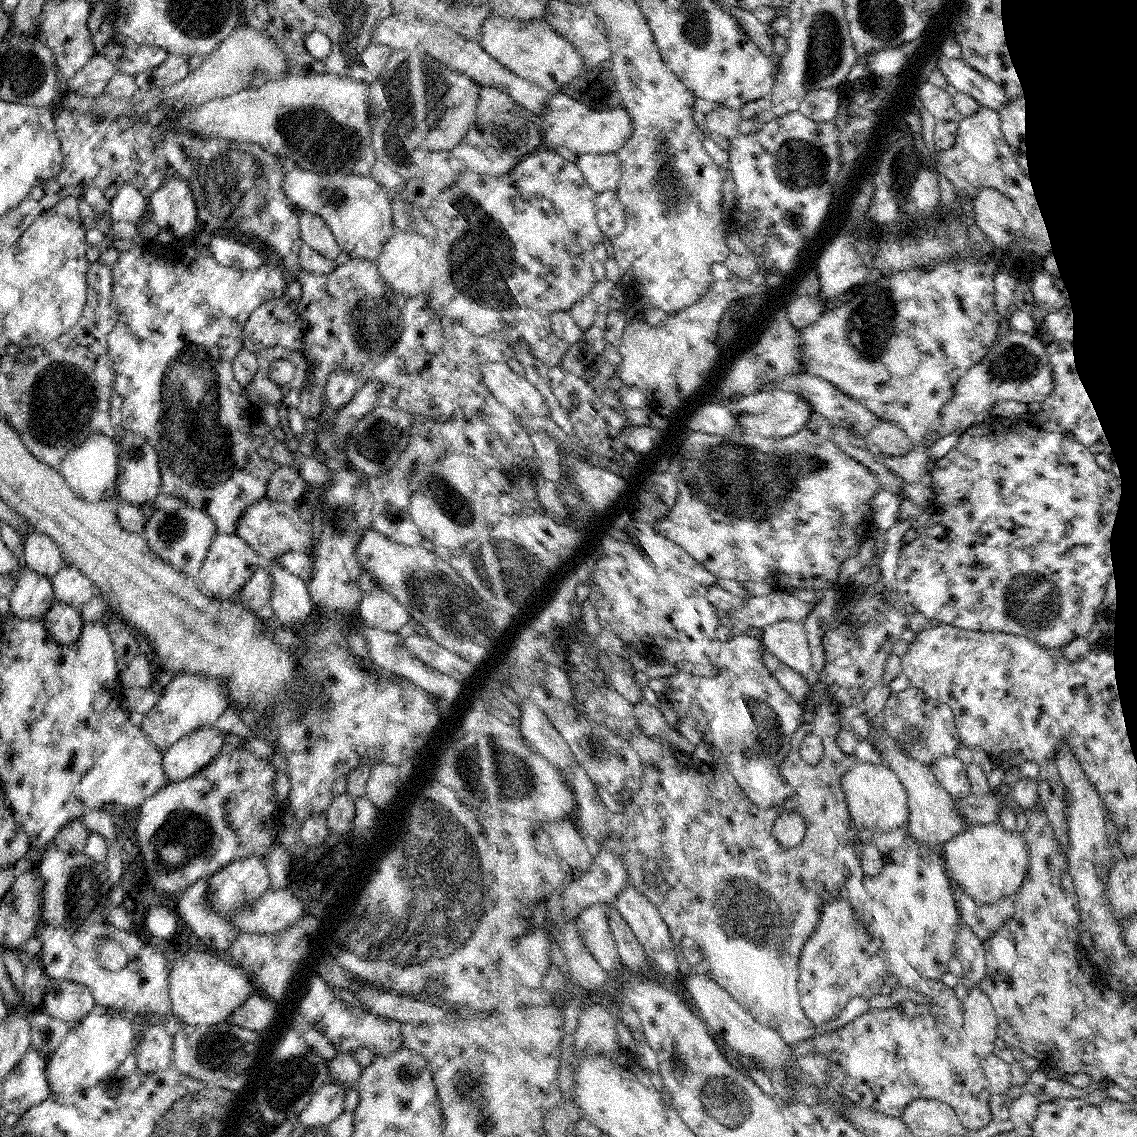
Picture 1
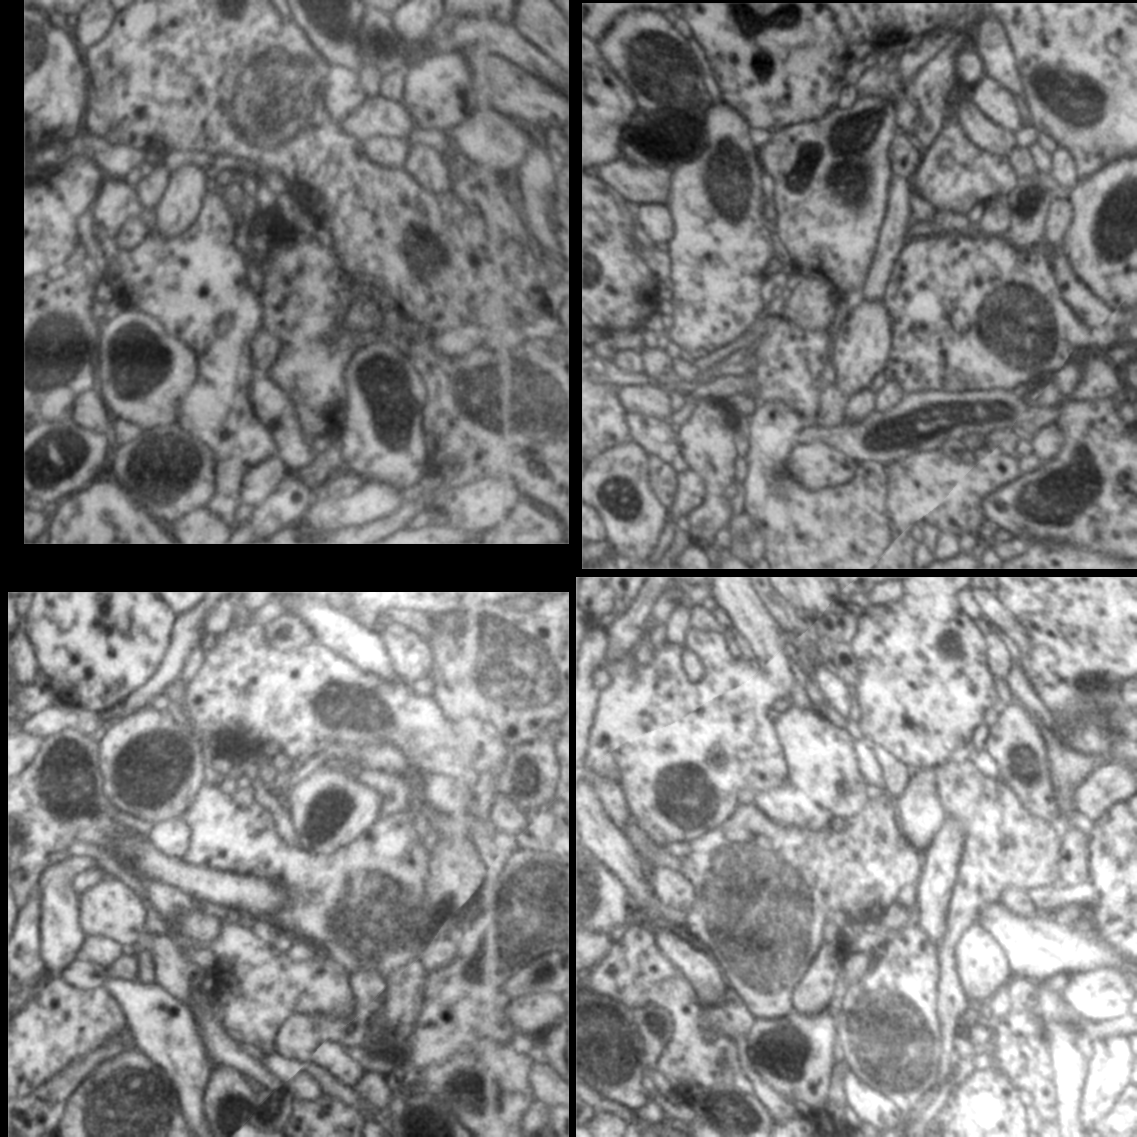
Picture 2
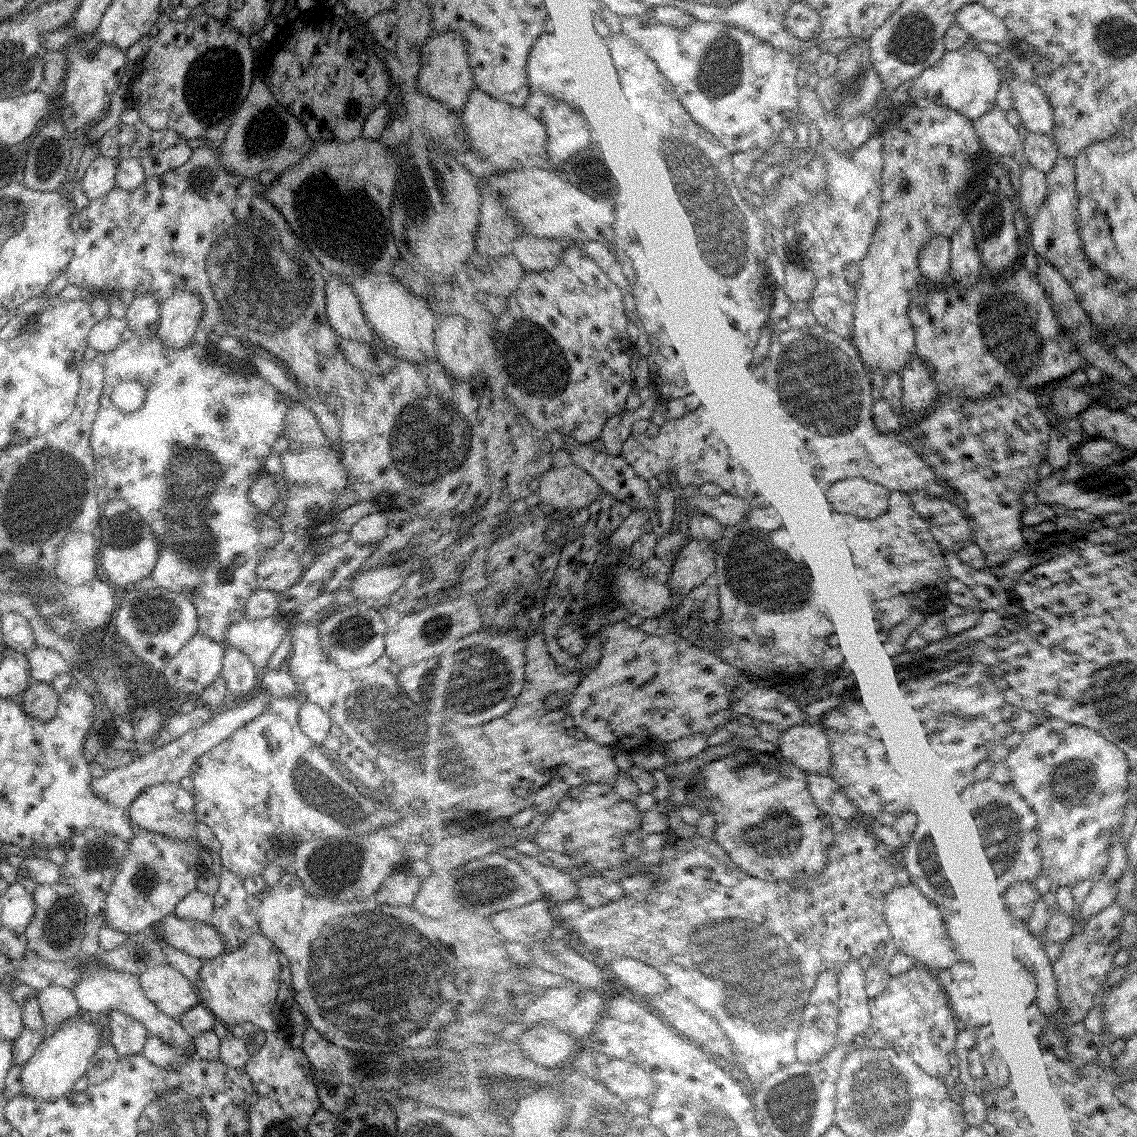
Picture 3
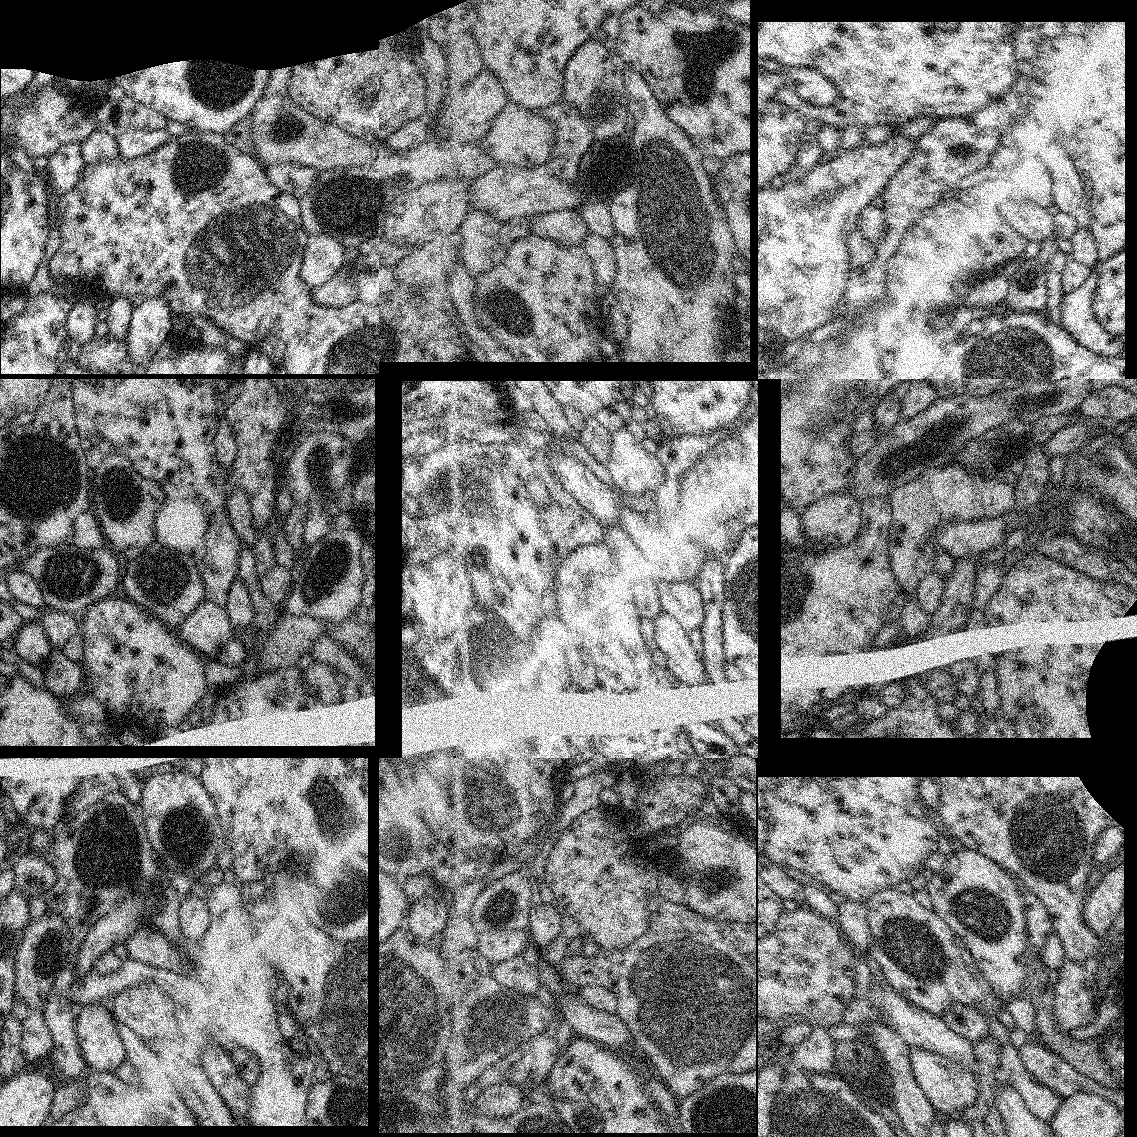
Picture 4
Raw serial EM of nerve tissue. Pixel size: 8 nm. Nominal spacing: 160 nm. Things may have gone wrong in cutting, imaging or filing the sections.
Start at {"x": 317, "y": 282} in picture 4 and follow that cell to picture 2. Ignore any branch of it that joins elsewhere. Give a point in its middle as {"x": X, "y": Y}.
{"x": 343, "y": 93}

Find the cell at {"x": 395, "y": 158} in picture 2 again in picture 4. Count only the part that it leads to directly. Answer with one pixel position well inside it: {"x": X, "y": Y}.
{"x": 337, "y": 291}

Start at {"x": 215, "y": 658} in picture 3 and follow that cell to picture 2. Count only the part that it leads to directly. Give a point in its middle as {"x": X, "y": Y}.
{"x": 200, "y": 534}

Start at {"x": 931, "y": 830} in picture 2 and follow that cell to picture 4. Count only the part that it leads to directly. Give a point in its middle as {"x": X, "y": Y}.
{"x": 856, "y": 920}

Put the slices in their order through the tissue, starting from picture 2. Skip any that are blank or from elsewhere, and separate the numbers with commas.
2, 4, 3, 1

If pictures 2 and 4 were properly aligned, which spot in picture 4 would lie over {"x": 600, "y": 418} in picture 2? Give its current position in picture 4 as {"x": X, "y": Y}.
{"x": 564, "y": 513}

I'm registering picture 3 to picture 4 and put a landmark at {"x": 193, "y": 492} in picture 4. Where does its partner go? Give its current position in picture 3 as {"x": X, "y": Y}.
{"x": 215, "y": 538}

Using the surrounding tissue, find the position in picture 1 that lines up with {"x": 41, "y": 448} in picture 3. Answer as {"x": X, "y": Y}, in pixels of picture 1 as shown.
{"x": 53, "y": 364}

